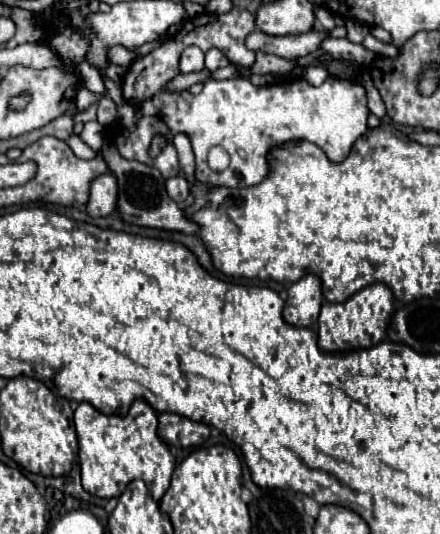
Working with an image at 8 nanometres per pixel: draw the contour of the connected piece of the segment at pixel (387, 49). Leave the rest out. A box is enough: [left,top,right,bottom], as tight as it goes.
[363,35,397,57]

